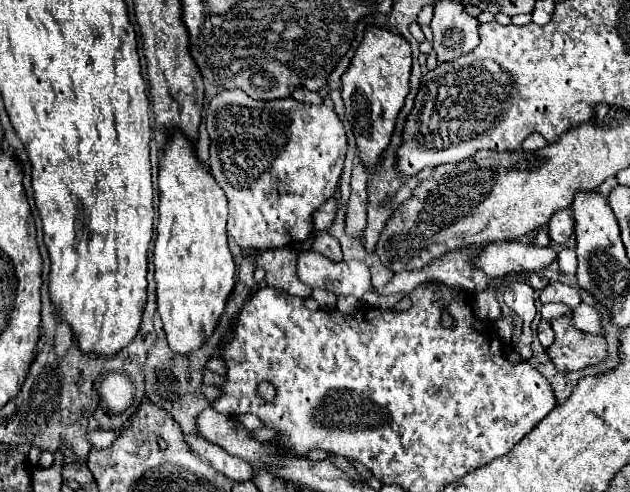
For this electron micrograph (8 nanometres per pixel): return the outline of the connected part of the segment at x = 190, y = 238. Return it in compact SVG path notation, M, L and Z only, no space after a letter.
M172 139L172 143L166 143L164 145L164 157L160 161L160 171L158 171L158 187L160 187L160 203L158 203L158 227L156 227L156 243L154 243L154 281L156 281L156 301L158 301L158 315L162 317L162 323L164 323L164 333L166 333L166 339L168 339L168 345L174 353L178 355L190 355L194 351L198 351L206 339L210 339L210 335L214 333L214 327L220 319L220 315L224 313L224 307L226 307L226 301L236 285L236 263L234 263L234 257L228 249L228 243L226 243L226 219L228 219L228 201L224 199L224 193L220 191L220 187L216 187L214 179L212 179L212 173L208 167L204 167L198 157L196 157L196 149L194 147L188 147L188 143L184 143L184 139Z

